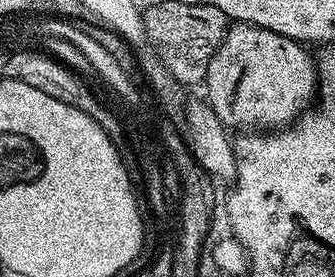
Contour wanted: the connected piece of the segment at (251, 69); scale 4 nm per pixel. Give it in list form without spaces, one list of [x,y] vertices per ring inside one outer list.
[[[231,24],[208,63],[205,100],[230,131],[277,131],[293,125],[311,108],[318,87],[316,61],[306,49],[303,42],[276,35],[276,31]]]

